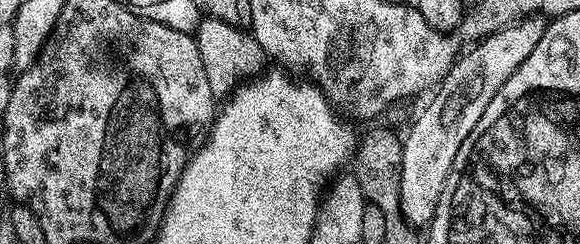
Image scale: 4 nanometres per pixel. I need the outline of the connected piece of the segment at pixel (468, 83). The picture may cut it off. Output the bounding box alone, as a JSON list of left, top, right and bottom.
[404,16,544,228]

